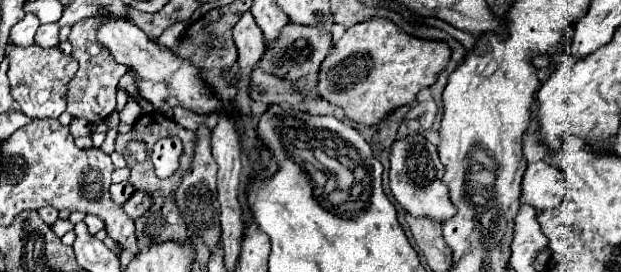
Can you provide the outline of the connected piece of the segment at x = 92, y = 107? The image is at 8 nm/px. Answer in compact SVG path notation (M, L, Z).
M96 17L82 19L82 21L76 21L72 25L72 33L70 33L72 57L78 61L80 69L78 69L76 77L70 81L70 85L68 85L68 109L66 111L72 117L86 119L88 123L104 121L114 111L118 79L128 71L124 65L118 65L114 61L114 57L110 57L110 51L106 47L102 47L100 41L96 39L98 25L102 25L102 21L96 19Z

